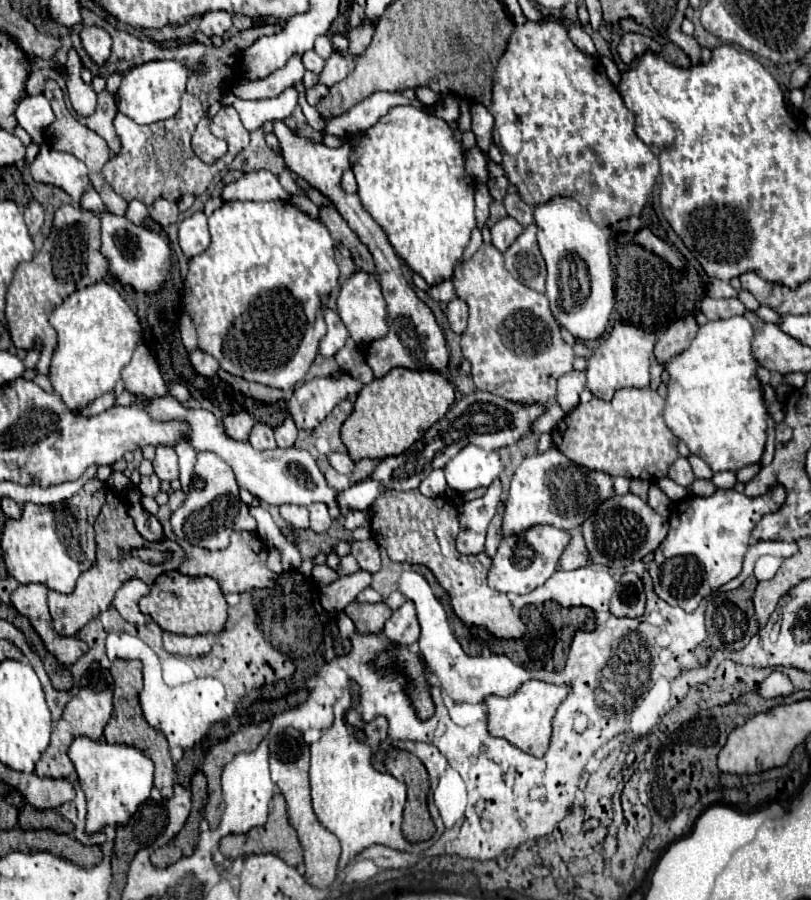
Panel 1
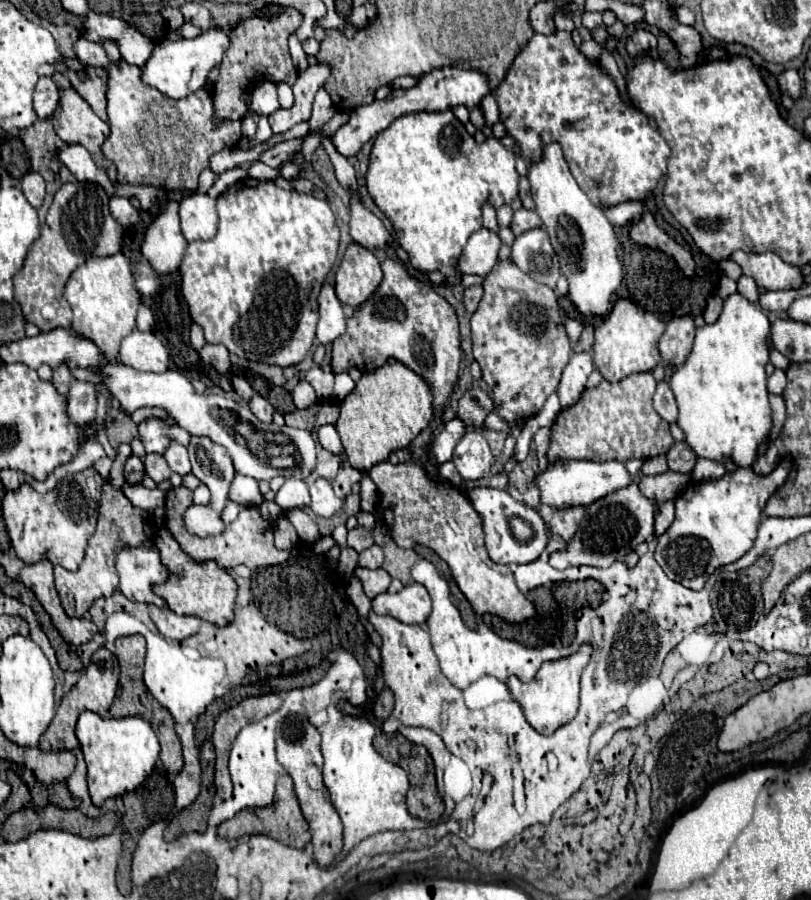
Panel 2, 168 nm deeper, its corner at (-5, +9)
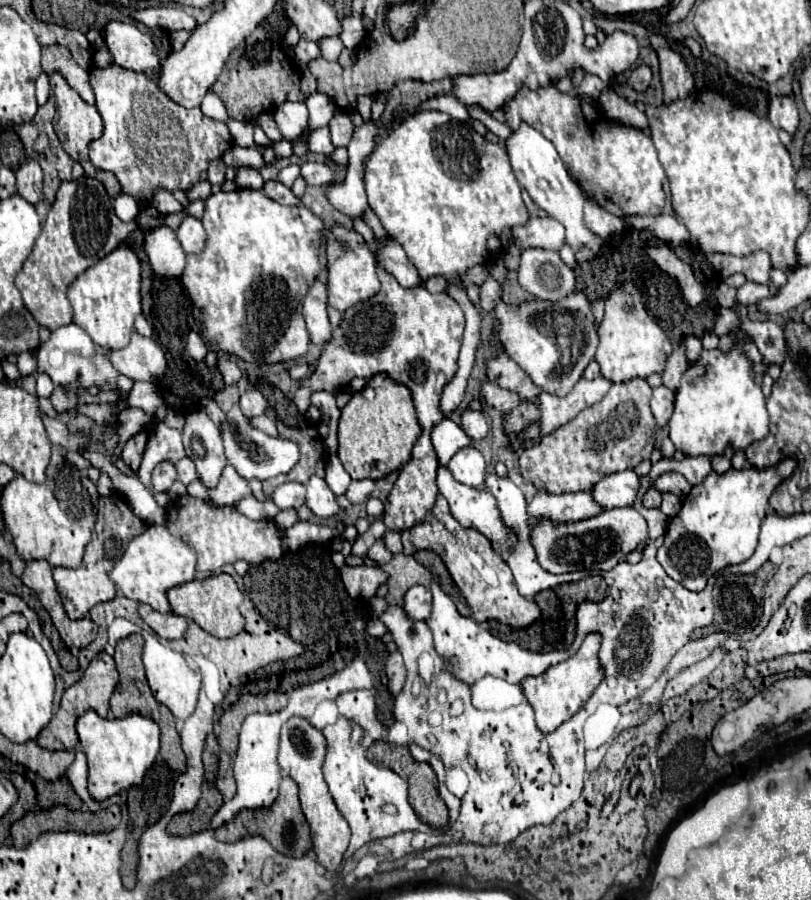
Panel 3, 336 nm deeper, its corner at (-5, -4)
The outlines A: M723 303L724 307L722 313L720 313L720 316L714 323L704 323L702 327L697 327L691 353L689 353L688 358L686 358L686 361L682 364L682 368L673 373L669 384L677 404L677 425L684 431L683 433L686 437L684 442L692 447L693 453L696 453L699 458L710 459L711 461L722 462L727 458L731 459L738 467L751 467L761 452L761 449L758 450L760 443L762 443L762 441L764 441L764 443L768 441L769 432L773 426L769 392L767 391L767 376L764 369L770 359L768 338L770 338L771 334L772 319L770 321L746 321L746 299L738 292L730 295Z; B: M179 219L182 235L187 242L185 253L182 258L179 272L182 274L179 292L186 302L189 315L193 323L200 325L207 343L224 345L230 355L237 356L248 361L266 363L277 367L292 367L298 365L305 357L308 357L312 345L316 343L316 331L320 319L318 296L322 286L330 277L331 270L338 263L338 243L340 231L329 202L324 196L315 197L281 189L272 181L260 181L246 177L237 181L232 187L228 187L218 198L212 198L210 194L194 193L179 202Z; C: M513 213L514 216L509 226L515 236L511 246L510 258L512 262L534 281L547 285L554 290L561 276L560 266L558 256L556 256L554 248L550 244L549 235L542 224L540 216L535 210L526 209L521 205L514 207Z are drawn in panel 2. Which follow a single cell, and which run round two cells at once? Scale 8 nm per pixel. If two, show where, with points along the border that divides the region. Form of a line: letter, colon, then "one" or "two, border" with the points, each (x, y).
A: one
B: two, border (217, 198), (215, 208), (218, 222), (215, 234), (208, 240), (193, 240), (187, 243)
C: two, border (542, 226), (535, 226), (515, 236)

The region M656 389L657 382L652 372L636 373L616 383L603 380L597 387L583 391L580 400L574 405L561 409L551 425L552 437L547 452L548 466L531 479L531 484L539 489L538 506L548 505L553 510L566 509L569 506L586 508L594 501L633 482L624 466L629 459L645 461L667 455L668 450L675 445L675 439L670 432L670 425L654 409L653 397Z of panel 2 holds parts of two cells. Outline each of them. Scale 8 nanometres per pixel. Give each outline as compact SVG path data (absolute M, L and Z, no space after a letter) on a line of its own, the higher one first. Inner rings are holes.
M652 372L628 375L616 383L603 380L597 387L587 388L582 392L579 401L571 407L560 410L551 425L552 437L547 452L548 461L556 462L559 458L564 458L600 462L615 460L625 463L629 459L645 461L660 455L667 455L668 450L675 445L675 439L670 432L670 425L654 409L653 397L656 389L657 382Z
M559 458L549 462L542 473L531 479L531 484L539 489L539 505L548 505L553 510L566 509L569 506L591 505L594 501L606 497L617 489L623 489L633 482L625 463L620 461L589 461L582 459Z

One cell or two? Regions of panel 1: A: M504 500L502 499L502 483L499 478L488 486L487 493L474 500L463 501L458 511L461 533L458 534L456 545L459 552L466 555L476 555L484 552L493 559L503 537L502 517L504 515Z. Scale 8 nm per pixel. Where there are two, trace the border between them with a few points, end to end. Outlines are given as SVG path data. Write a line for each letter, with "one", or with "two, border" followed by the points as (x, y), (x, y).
A: two, border (501, 498), (486, 528), (483, 544), (484, 551)

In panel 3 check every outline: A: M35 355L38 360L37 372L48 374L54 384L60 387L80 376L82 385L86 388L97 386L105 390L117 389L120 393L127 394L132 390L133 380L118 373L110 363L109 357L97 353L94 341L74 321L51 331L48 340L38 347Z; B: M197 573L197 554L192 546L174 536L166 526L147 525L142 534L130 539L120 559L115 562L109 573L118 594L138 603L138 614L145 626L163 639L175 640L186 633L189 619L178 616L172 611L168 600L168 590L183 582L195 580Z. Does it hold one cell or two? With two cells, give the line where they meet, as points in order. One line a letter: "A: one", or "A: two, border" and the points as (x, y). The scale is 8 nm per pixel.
A: one
B: two, border (138, 603), (148, 603), (161, 613), (171, 611)

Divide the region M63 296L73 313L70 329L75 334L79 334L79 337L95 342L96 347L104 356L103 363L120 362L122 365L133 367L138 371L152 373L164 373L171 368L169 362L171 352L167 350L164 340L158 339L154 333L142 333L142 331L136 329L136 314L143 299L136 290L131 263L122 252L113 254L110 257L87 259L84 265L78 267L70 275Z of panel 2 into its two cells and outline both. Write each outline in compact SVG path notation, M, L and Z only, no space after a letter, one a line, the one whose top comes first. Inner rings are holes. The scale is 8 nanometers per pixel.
M122 252L113 254L110 257L93 257L87 259L84 265L78 267L70 275L66 282L63 296L73 313L70 329L75 334L79 334L79 337L95 342L96 347L98 347L98 350L104 356L103 363L117 362L122 340L137 328L136 314L139 311L138 307L140 307L143 301L141 294L136 290L129 259Z
M134 329L122 340L117 362L138 371L164 373L171 368L170 355L164 340Z

